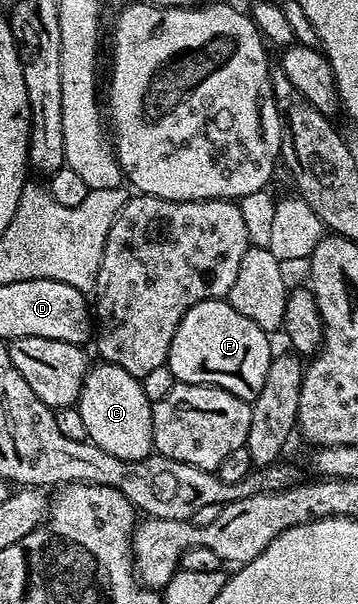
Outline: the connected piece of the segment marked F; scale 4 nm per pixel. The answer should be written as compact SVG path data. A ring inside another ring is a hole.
M214 298L193 304L185 312L173 336L167 366L176 382L216 386L251 403L265 385L265 372L269 372L271 360L268 331L257 328L253 320L241 316L226 300Z

